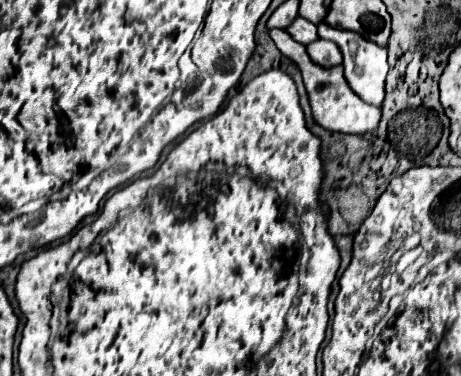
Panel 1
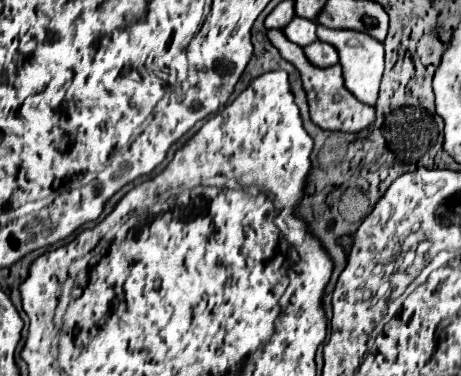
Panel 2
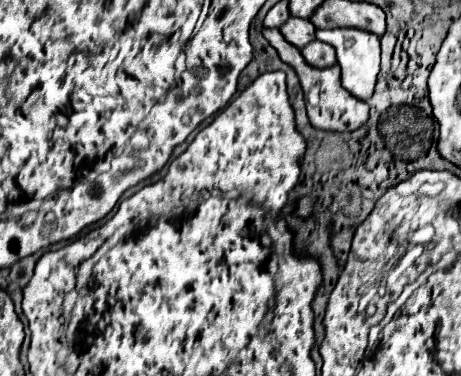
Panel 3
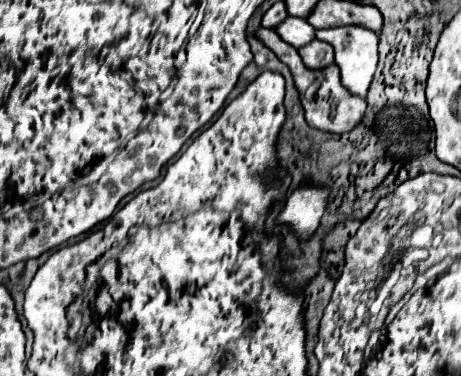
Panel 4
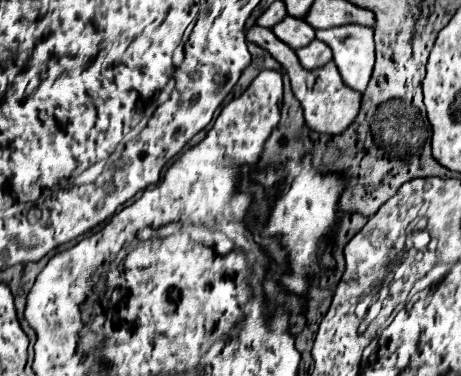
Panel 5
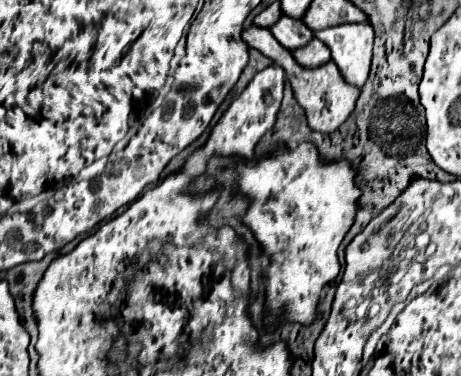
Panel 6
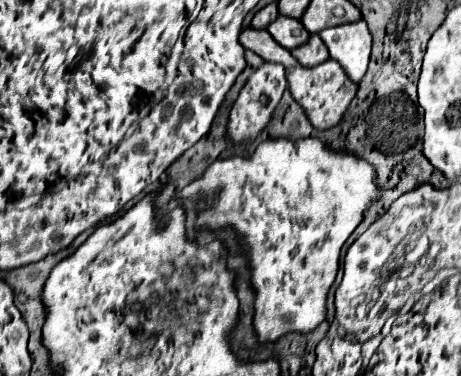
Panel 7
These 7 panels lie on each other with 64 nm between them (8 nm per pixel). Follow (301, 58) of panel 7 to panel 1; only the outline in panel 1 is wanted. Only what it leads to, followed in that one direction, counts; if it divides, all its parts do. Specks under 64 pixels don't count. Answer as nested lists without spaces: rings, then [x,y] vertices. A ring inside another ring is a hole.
[[[316,40],[306,46],[310,58],[320,66],[338,66],[342,62],[342,52],[334,42]]]

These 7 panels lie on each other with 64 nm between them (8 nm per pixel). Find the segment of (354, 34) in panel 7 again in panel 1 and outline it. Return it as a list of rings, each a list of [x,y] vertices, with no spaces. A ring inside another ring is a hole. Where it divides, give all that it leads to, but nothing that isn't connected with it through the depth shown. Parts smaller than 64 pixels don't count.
[[[322,22],[318,26],[318,36],[336,42],[336,46],[342,50],[342,56],[344,56],[342,66],[344,66],[344,76],[346,76],[350,88],[358,96],[362,96],[364,102],[380,108],[382,102],[384,102],[384,96],[386,96],[386,76],[388,76],[388,70],[390,70],[390,66],[388,66],[388,50],[378,46],[378,44],[372,44],[370,40],[364,40],[356,32],[338,30],[338,28],[328,26],[326,22]]]

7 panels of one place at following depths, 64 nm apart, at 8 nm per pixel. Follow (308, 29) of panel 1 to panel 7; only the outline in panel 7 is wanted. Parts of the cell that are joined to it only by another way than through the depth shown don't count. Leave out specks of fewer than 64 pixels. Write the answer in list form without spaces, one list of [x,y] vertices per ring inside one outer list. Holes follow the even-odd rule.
[[[278,16],[266,30],[272,34],[272,38],[280,46],[284,46],[288,50],[294,50],[294,48],[306,44],[310,38],[310,32],[302,26],[302,22],[296,18],[288,18],[288,16]]]

